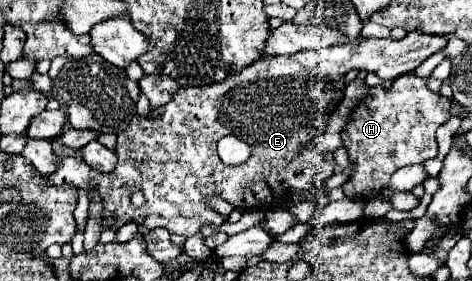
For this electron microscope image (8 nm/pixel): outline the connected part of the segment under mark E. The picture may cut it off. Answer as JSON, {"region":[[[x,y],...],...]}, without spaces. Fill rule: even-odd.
{"region":[[[409,32],[403,40],[383,38],[383,40],[371,40],[365,38],[357,46],[329,46],[323,50],[305,50],[291,56],[271,56],[261,58],[261,62],[255,62],[255,66],[247,66],[241,74],[233,74],[225,78],[225,82],[209,84],[209,86],[189,86],[181,88],[171,102],[161,106],[161,110],[151,110],[149,118],[135,116],[129,122],[129,128],[117,136],[117,168],[109,174],[99,174],[97,170],[89,170],[85,162],[71,156],[57,156],[57,170],[53,174],[43,176],[47,186],[59,184],[59,178],[65,178],[67,184],[73,184],[75,188],[83,188],[89,192],[89,188],[97,188],[103,194],[105,202],[105,222],[103,228],[111,224],[107,220],[109,216],[117,216],[117,228],[125,222],[133,220],[135,224],[145,224],[149,230],[163,226],[171,234],[179,236],[195,236],[201,226],[213,224],[215,228],[221,226],[223,216],[217,214],[213,208],[205,204],[207,196],[221,196],[223,200],[231,202],[235,208],[241,210],[271,210],[279,208],[289,200],[291,192],[307,190],[307,198],[321,198],[315,196],[313,184],[325,182],[333,174],[333,154],[321,148],[303,148],[313,136],[319,136],[321,130],[325,130],[325,122],[329,120],[329,114],[335,110],[335,106],[341,102],[347,82],[343,76],[353,70],[365,70],[381,76],[383,80],[391,80],[399,74],[413,72],[423,60],[427,60],[431,54],[441,50],[447,44],[445,36],[429,36],[429,34],[417,34]],[[225,134],[235,134],[237,138],[249,142],[253,146],[253,156],[239,166],[227,166],[217,156],[217,142]],[[143,192],[145,204],[141,208],[135,208],[131,204],[131,194]]]}

